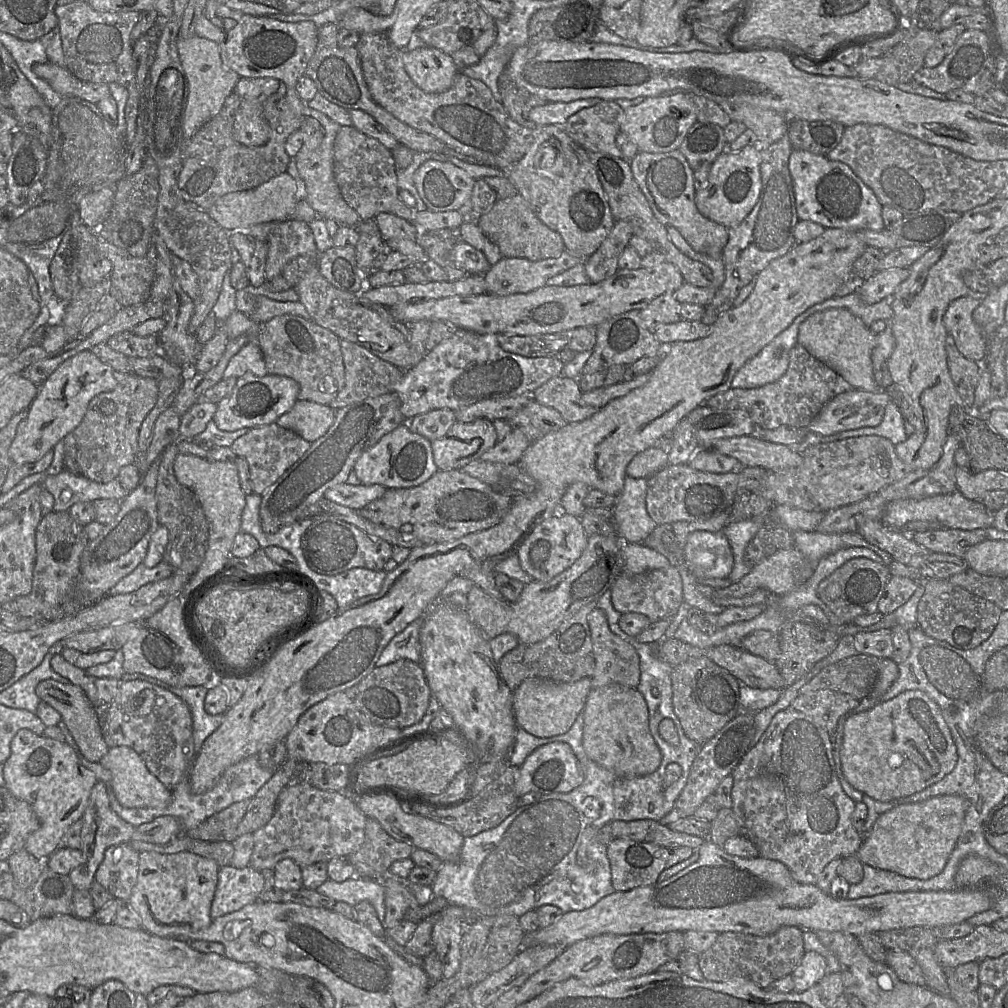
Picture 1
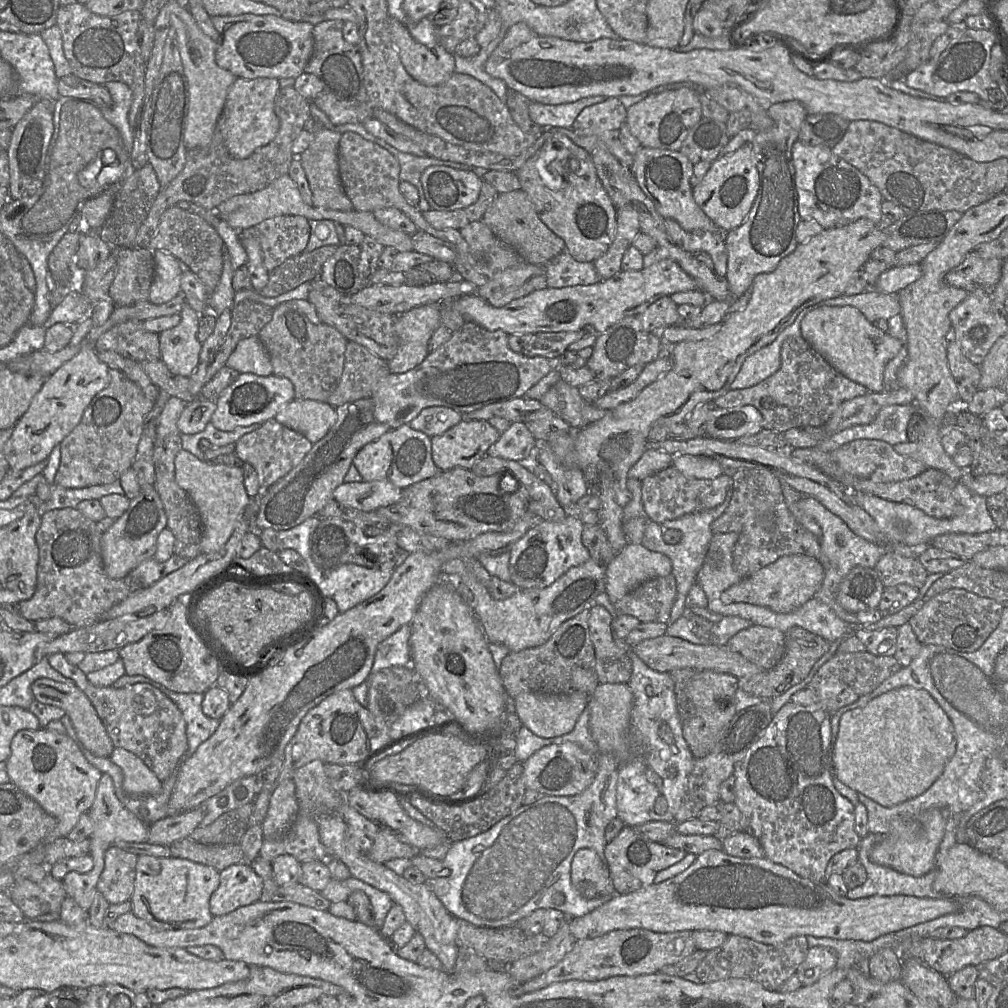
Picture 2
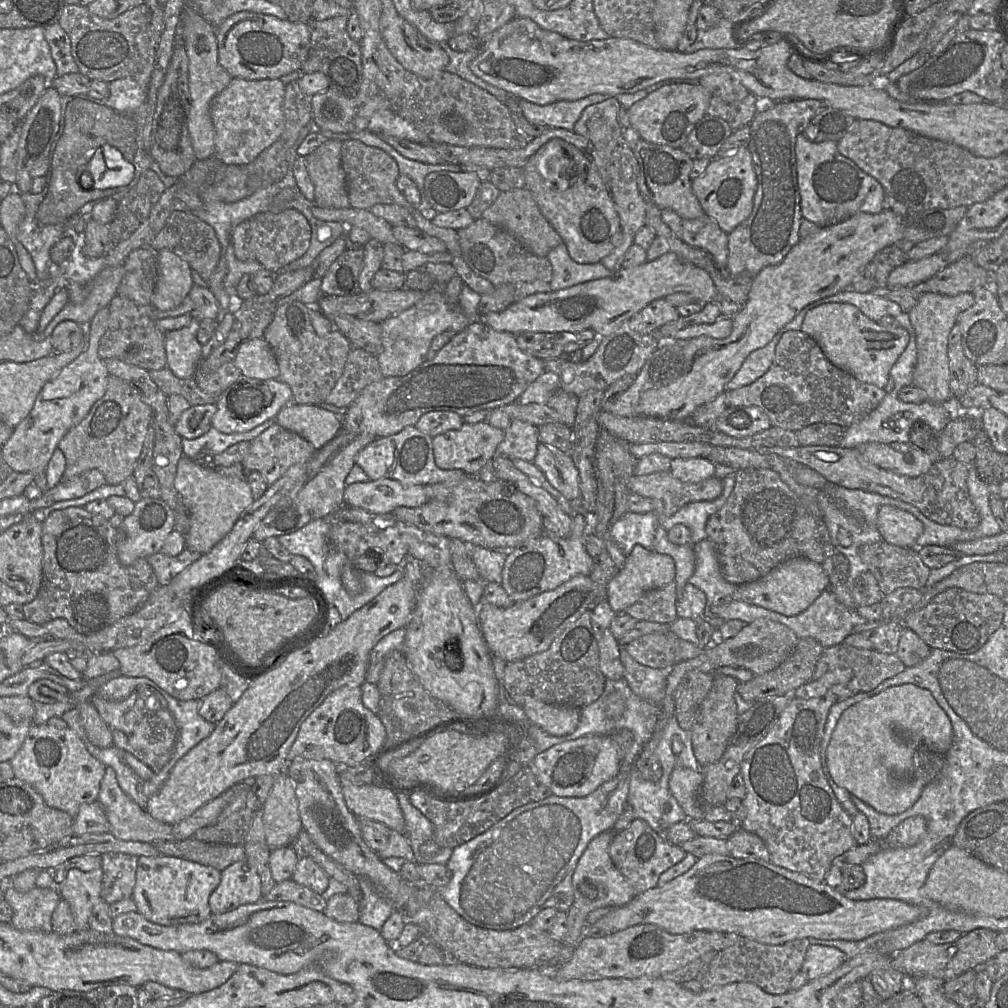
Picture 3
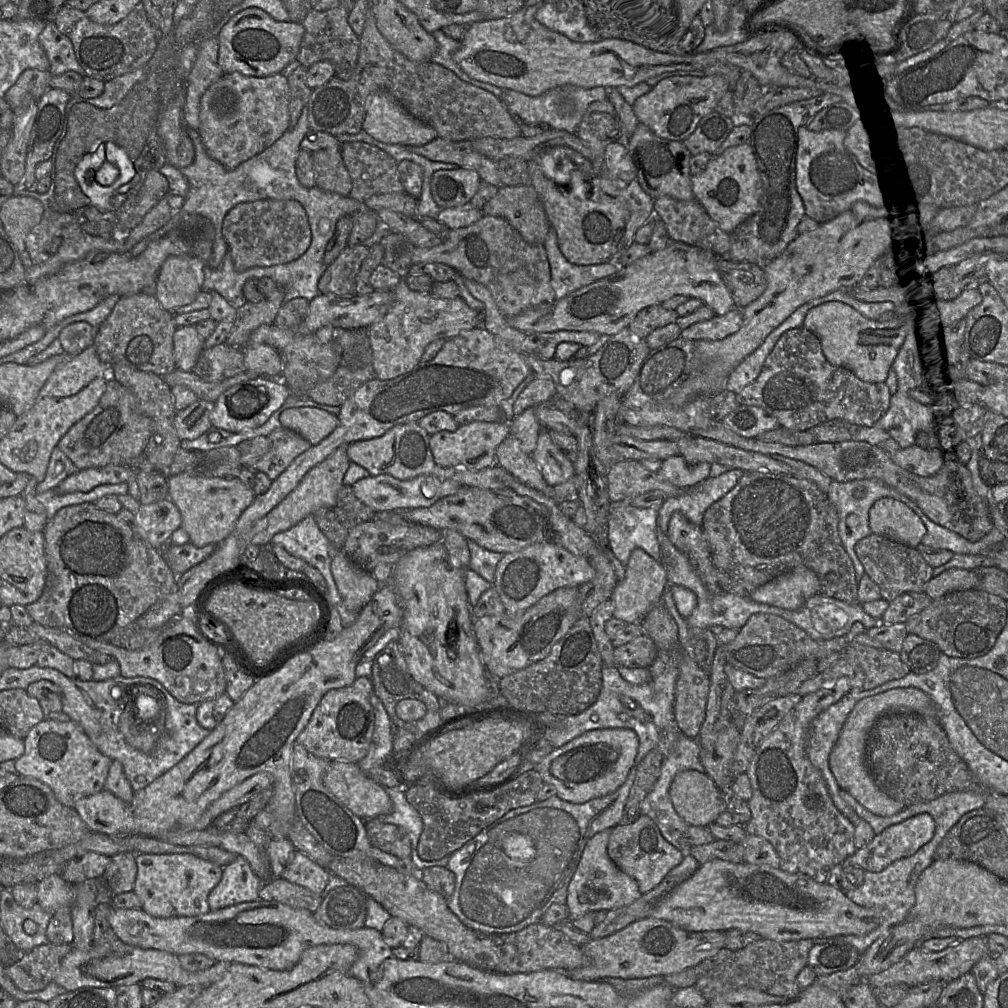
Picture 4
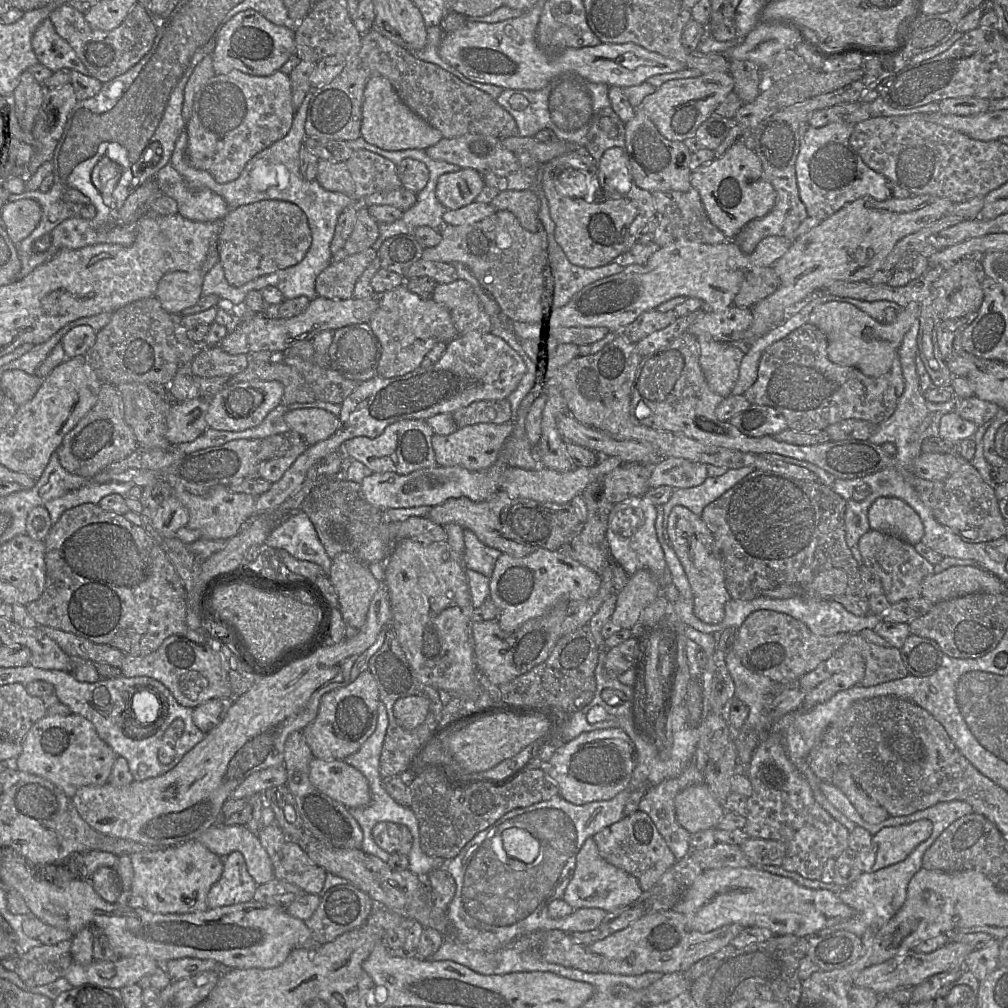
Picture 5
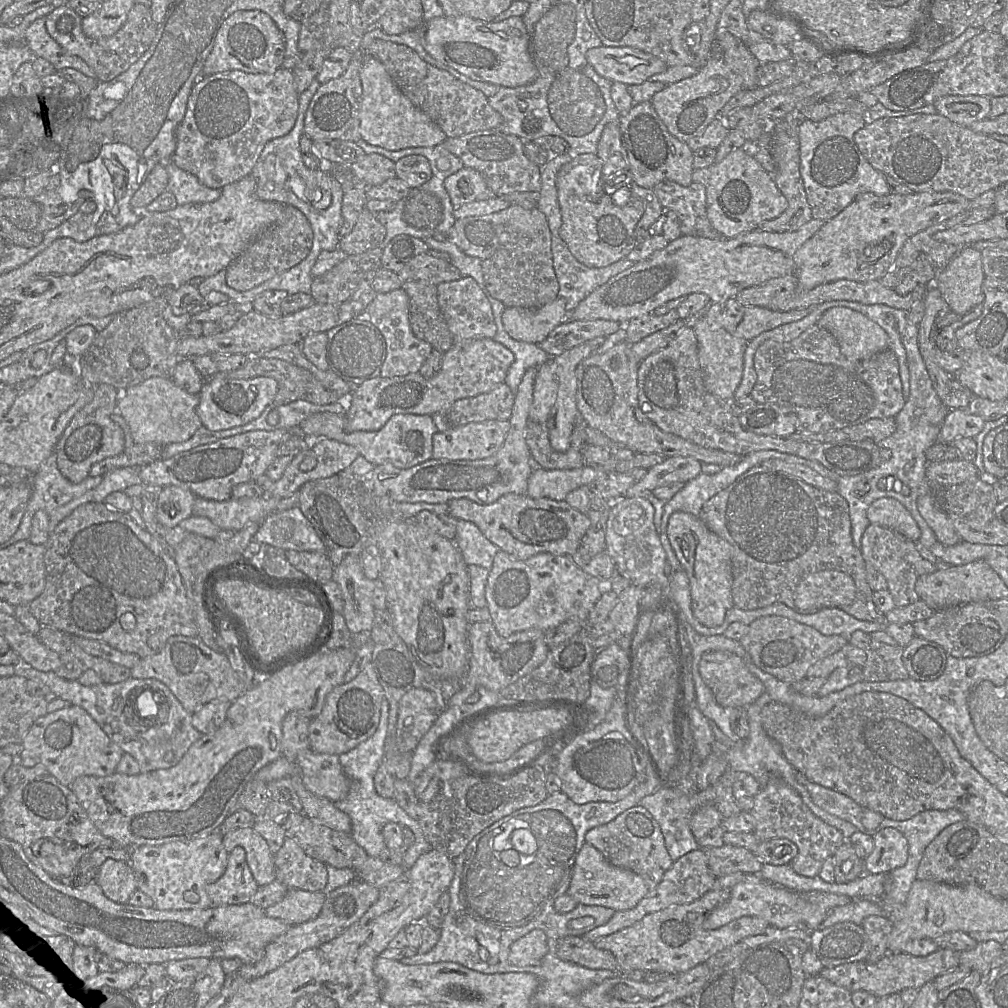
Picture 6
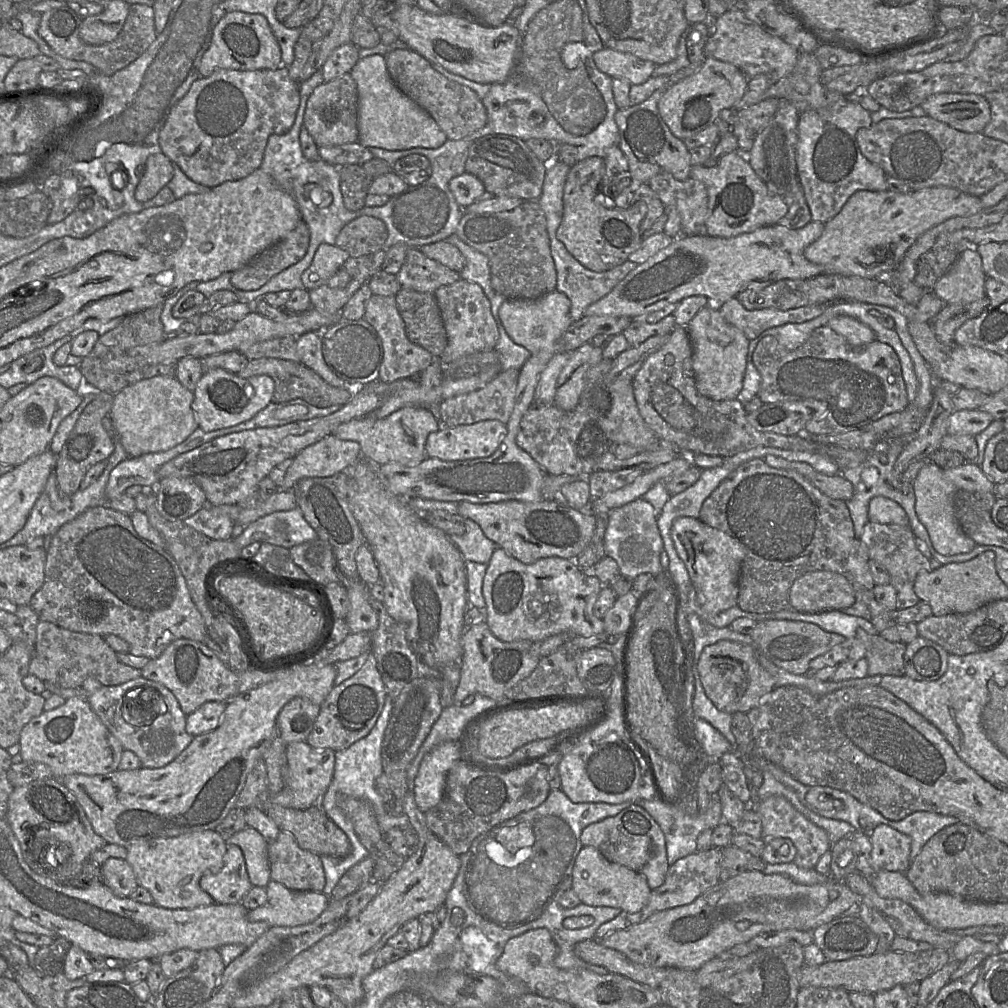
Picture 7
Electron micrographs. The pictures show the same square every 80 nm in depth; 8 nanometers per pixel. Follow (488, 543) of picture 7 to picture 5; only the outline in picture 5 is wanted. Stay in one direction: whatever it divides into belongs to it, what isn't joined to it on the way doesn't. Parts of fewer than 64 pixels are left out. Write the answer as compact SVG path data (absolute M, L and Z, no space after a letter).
M464 529L463 536L465 551L461 559L464 567L490 578L502 552L482 543L469 529Z

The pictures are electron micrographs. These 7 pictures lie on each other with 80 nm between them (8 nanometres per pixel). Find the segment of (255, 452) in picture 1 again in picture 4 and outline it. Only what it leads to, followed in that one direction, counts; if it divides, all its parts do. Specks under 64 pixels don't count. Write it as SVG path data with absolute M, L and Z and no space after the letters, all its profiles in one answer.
M279 428L267 436L271 442L269 451L258 459L251 469L263 472L274 481L300 454L312 445L298 433Z

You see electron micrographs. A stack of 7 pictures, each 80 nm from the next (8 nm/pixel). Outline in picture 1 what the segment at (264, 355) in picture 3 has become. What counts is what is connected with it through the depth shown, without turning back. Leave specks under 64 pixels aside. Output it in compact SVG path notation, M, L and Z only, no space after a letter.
M257 342L246 343L240 351L230 359L222 379L230 377L239 378L245 374L253 374L257 377L263 377L268 374L262 350Z

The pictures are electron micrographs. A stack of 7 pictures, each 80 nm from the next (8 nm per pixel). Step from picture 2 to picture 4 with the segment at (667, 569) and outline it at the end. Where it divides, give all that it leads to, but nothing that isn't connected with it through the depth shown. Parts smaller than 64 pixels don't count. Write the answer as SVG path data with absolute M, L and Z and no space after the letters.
M635 548L625 567L625 578L618 582L612 597L613 617L627 624L641 623L643 618L661 602L662 594L668 582L667 569L661 561L652 558L641 548Z

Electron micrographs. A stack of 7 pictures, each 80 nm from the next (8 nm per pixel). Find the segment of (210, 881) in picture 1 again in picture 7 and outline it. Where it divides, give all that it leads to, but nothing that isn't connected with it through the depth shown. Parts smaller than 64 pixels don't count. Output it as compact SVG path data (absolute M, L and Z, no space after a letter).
M215 830L144 840L126 848L126 861L134 871L138 886L151 893L157 906L168 909L194 909L215 903L199 885L203 875L215 873L223 866L227 844Z

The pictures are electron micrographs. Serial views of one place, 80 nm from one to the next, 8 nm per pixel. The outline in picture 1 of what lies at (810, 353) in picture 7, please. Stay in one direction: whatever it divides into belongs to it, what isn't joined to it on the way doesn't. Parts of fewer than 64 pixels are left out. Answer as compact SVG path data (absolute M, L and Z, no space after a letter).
M797 343L789 351L786 373L777 381L752 389L729 388L711 397L703 405L714 409L745 410L757 428L775 429L782 425L807 427L828 401L852 389L853 386L841 375Z

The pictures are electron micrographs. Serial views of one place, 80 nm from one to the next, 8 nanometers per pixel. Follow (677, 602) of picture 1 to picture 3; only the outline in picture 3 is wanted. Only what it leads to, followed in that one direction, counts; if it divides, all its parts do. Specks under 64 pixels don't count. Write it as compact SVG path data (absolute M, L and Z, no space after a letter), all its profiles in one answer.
M676 583L645 592L640 599L629 606L623 613L636 620L671 624L677 617Z

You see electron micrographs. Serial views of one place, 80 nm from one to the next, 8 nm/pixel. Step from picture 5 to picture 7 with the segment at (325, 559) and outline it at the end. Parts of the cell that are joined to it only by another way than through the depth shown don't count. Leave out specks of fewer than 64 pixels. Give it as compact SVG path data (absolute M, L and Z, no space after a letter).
M298 507L289 511L273 512L241 529L239 536L231 538L241 549L253 542L290 549L295 545L319 539Z

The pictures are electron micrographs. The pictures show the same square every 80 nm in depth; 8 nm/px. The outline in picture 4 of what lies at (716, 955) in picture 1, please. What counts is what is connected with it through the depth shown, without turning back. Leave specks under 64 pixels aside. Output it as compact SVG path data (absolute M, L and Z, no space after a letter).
M813 939L757 940L734 951L729 958L701 976L694 986L707 1002L722 993L742 987L754 988L773 996L793 998L802 990L796 978L807 965L808 952L813 945Z

